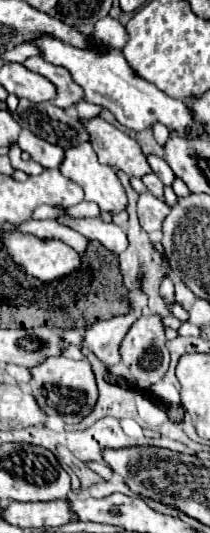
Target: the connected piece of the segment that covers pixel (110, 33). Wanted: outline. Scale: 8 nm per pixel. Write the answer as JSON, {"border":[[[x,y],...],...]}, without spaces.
{"border":[[[105,16],[101,18],[97,24],[95,24],[95,36],[109,44],[111,48],[122,49],[128,40],[128,34],[125,27],[121,25],[117,20],[111,18],[111,16]]]}

